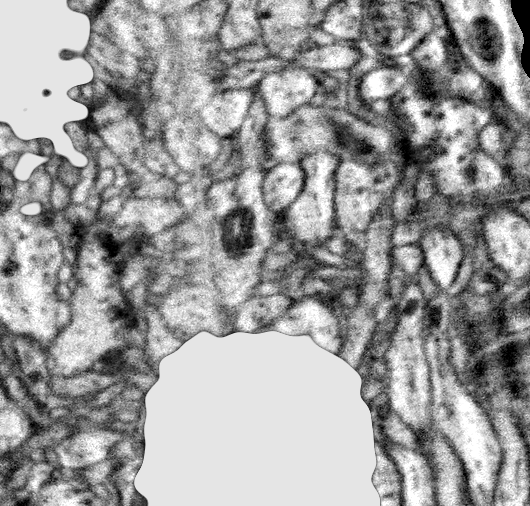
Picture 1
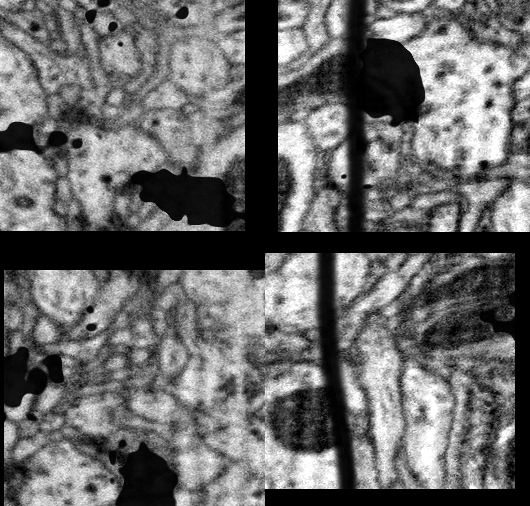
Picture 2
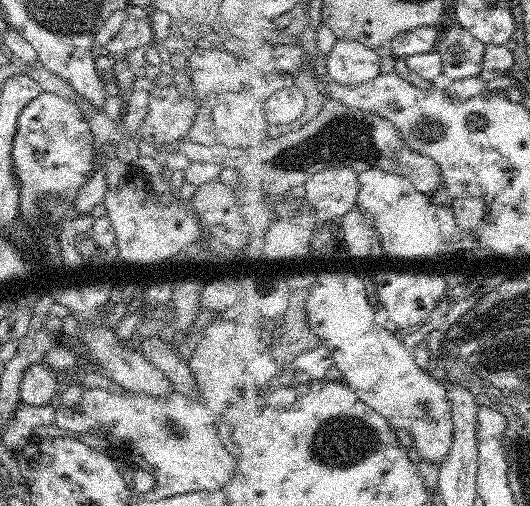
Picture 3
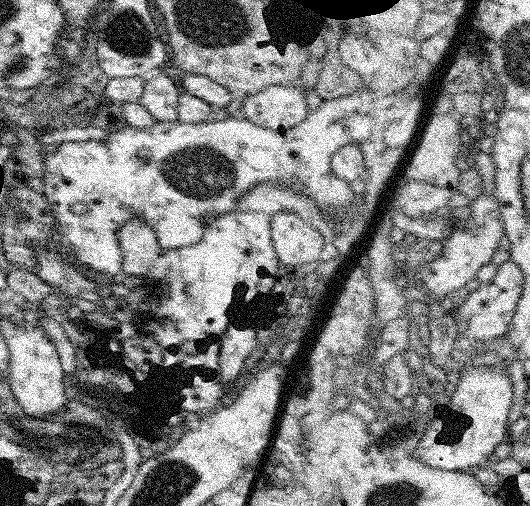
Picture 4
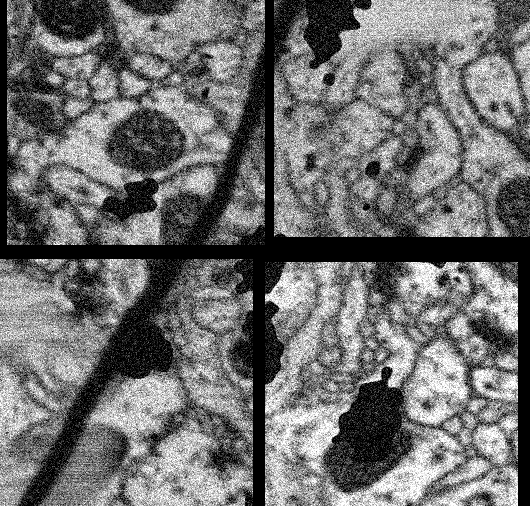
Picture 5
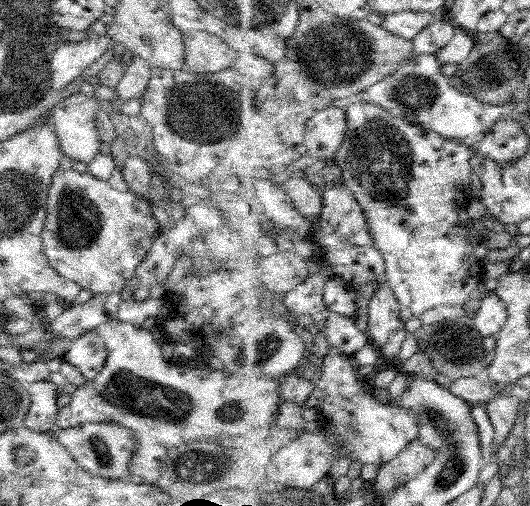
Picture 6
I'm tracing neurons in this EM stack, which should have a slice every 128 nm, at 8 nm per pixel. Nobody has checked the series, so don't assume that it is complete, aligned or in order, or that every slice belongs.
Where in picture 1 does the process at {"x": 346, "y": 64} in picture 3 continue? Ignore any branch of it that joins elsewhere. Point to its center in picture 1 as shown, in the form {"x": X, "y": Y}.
{"x": 287, "y": 91}

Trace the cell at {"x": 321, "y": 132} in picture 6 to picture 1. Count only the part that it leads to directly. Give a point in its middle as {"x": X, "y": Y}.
{"x": 286, "y": 183}

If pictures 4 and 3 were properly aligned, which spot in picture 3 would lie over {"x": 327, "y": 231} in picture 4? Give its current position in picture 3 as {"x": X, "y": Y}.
{"x": 299, "y": 174}

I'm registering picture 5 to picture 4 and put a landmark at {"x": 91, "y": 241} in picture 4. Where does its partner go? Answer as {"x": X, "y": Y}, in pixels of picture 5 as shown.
{"x": 50, "y": 224}

